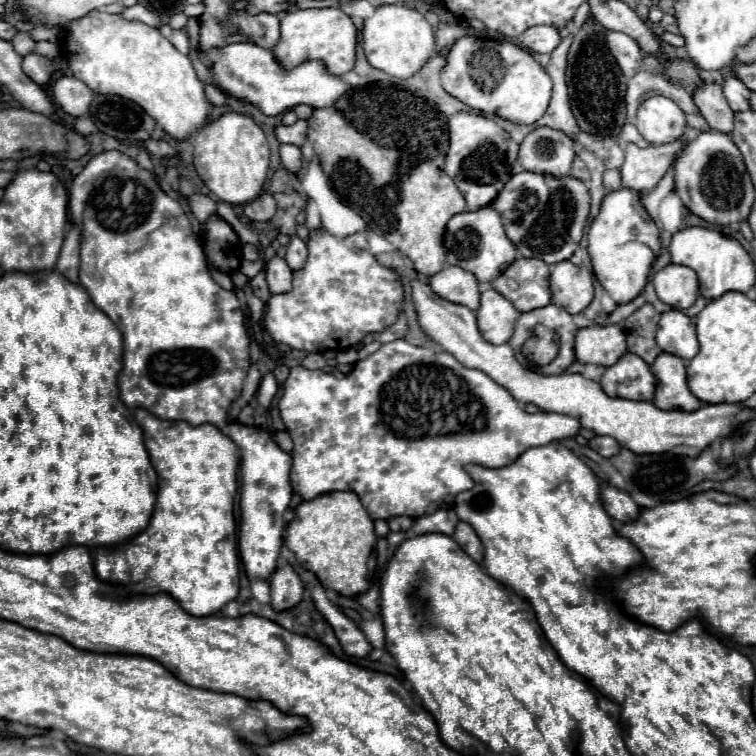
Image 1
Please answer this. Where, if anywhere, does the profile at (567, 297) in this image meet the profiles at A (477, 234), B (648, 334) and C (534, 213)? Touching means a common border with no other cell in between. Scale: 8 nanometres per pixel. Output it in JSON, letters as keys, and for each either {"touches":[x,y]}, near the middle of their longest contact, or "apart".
{"A":"apart","B":"apart","C":{"touches":[558,262]}}

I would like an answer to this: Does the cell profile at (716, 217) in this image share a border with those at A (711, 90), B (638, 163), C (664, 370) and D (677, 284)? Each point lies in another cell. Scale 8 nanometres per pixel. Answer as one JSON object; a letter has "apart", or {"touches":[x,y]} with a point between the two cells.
{"A":{"touches":[721,132]},"B":{"touches":[676,156]},"C":"apart","D":"apart"}

